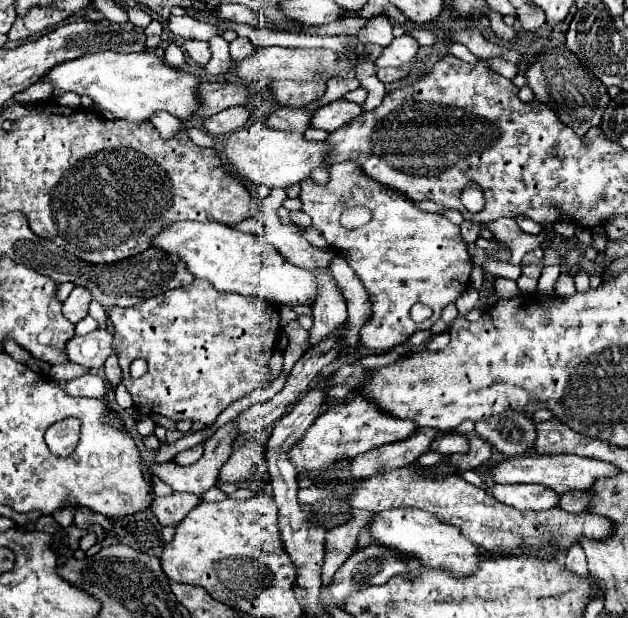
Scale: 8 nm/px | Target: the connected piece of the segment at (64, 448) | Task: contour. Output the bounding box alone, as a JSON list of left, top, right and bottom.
[45,418,79,456]

